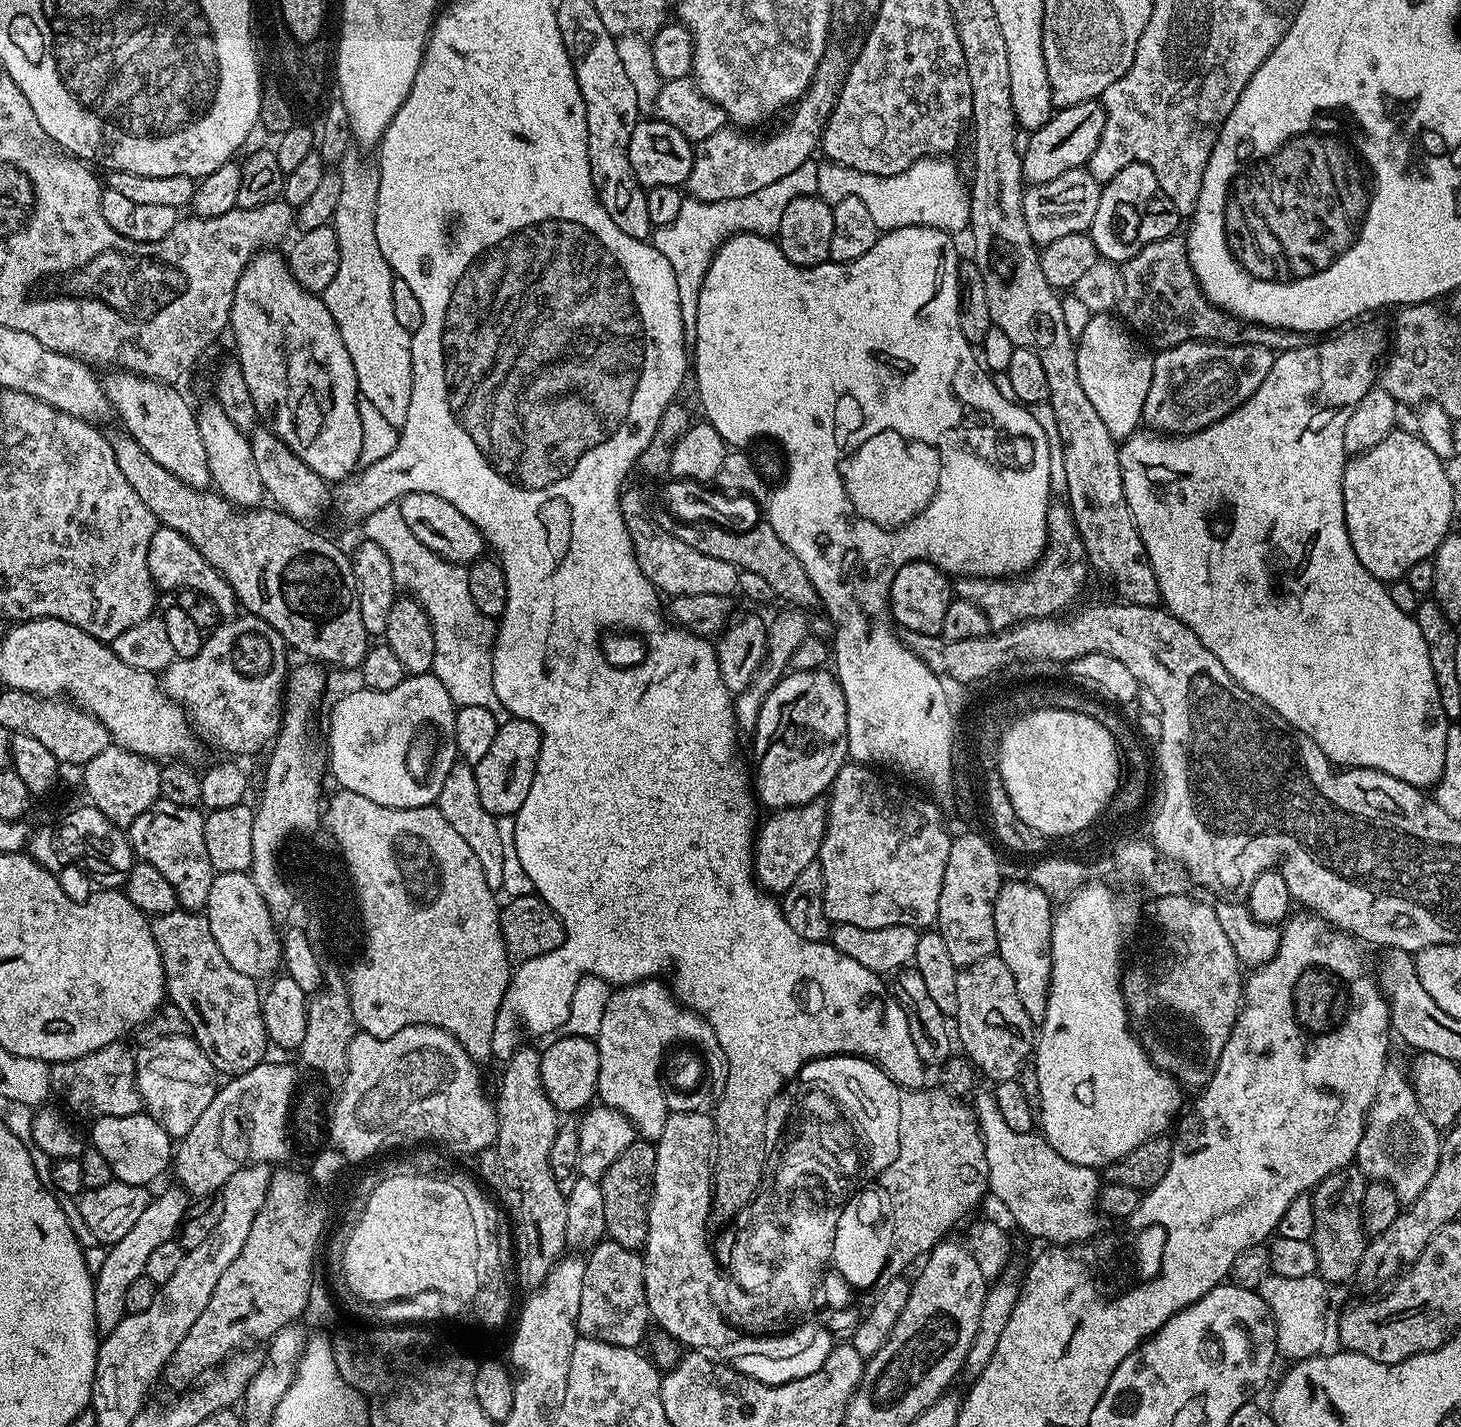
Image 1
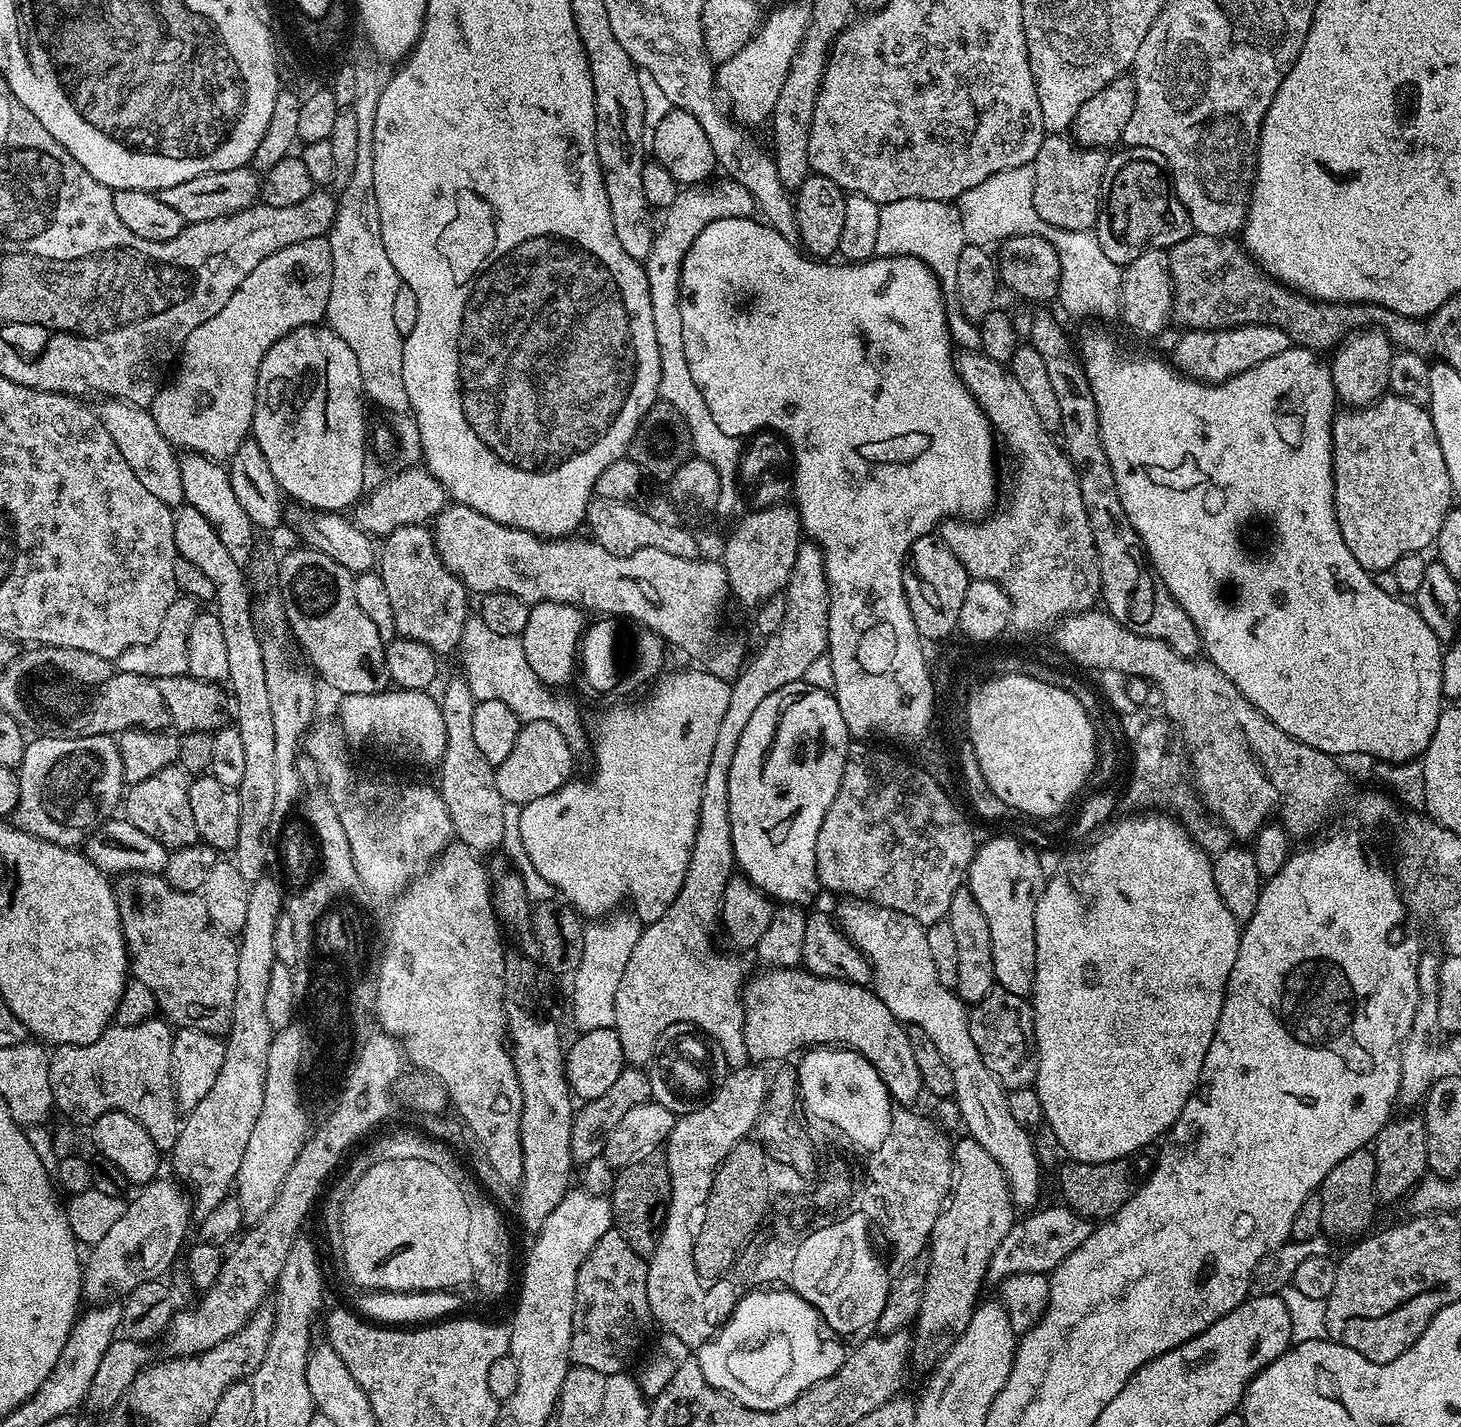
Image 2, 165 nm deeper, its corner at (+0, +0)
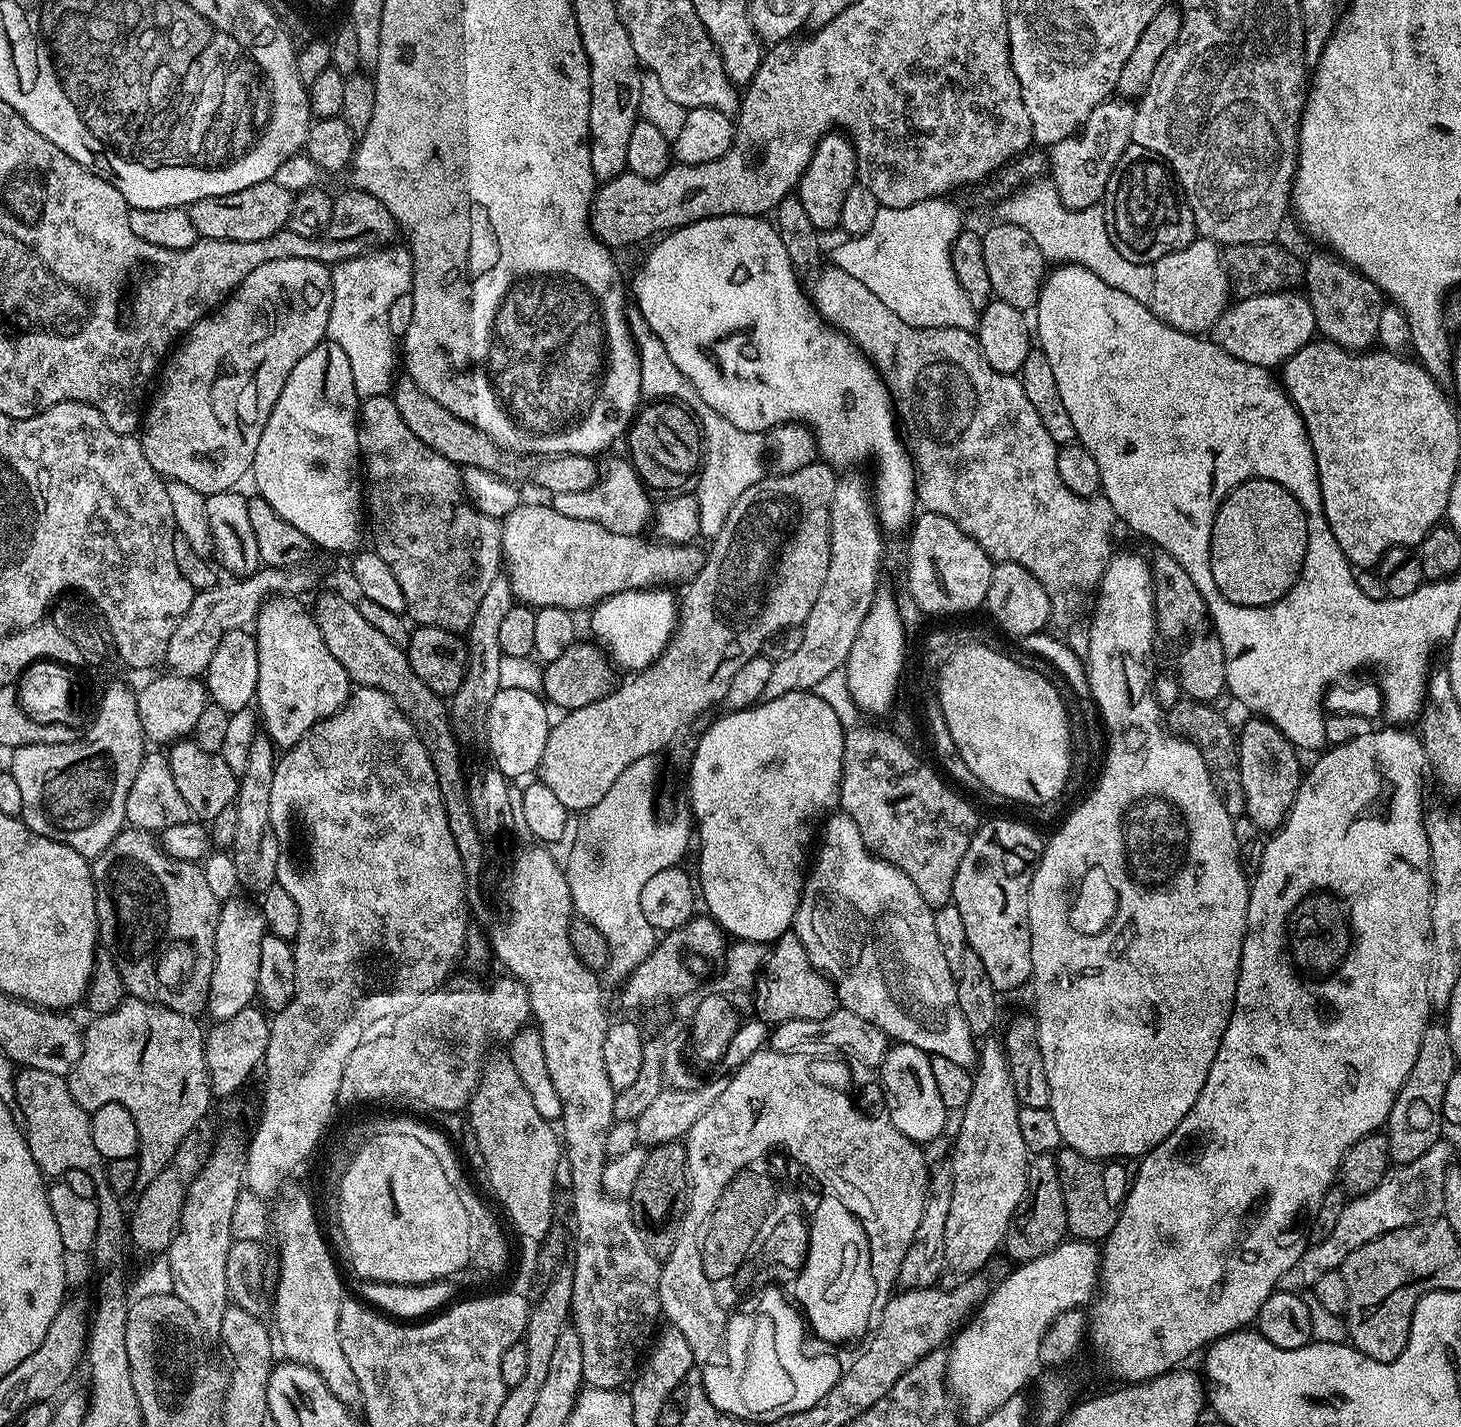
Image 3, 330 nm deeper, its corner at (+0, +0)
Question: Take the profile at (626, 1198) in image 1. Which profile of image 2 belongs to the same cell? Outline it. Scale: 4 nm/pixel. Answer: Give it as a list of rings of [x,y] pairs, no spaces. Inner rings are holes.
[[[663,1151],[651,1152],[649,1156],[630,1162],[617,1171],[616,1181],[610,1193],[612,1222],[615,1231],[620,1232],[626,1242],[630,1242],[630,1250],[634,1250],[634,1254],[645,1258],[654,1254],[671,1196],[670,1170]]]

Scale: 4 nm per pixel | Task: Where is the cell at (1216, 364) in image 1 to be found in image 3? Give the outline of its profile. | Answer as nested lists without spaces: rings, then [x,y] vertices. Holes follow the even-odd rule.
[[[1296,290],[1258,294],[1245,300],[1237,299],[1224,309],[1223,315],[1210,333],[1214,343],[1222,350],[1226,350],[1226,354],[1247,364],[1262,366],[1269,370],[1279,369],[1316,335],[1314,310],[1307,295]]]

